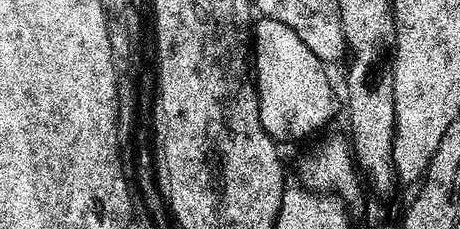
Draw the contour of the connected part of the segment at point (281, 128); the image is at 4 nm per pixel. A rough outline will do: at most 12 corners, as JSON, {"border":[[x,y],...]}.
{"border":[[281,21],[253,27],[259,116],[276,141],[335,111],[328,68]]}

